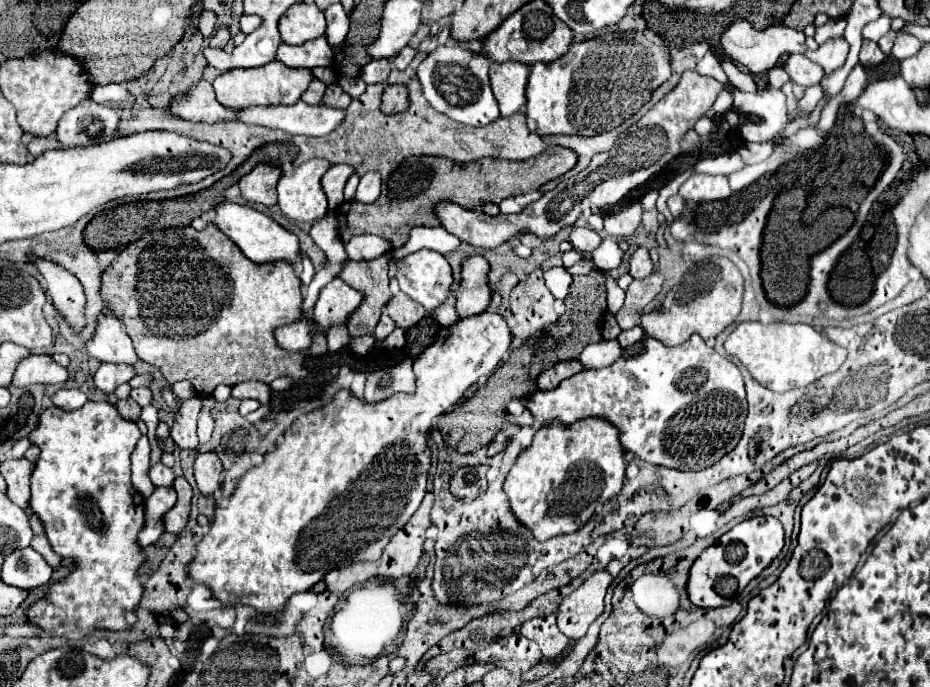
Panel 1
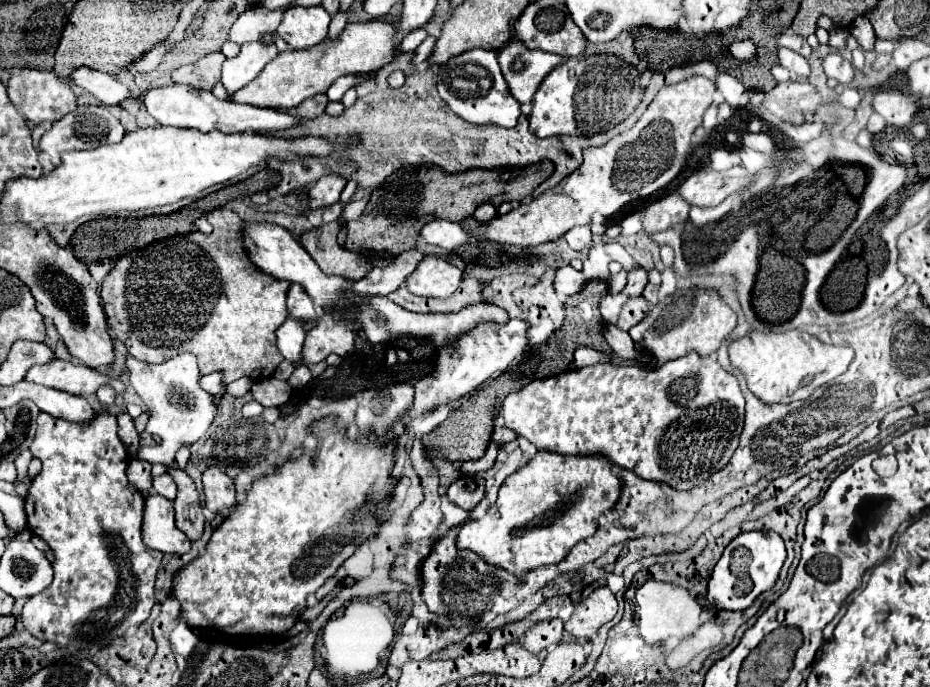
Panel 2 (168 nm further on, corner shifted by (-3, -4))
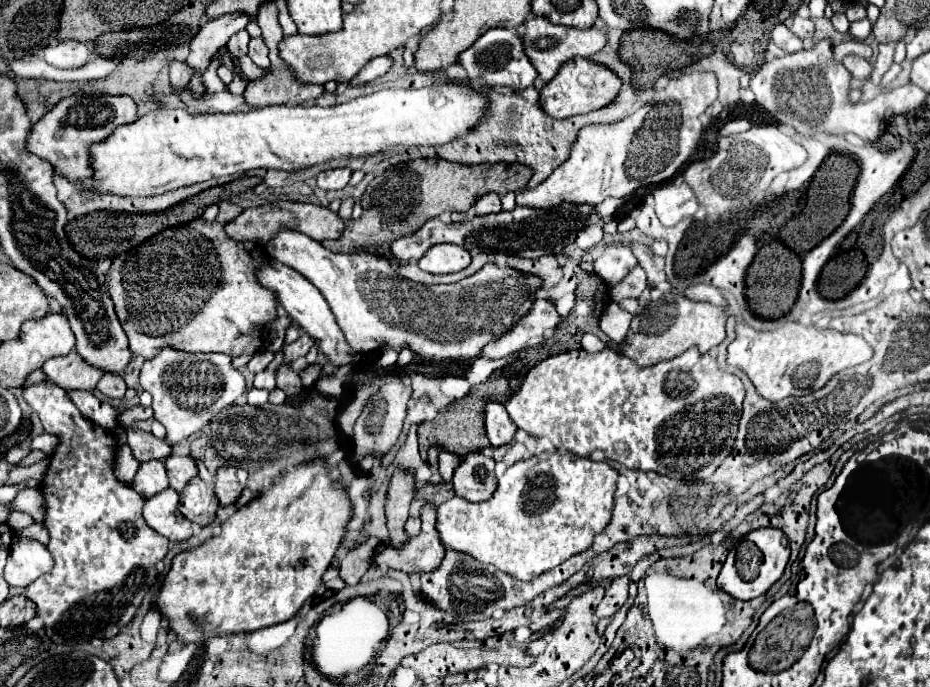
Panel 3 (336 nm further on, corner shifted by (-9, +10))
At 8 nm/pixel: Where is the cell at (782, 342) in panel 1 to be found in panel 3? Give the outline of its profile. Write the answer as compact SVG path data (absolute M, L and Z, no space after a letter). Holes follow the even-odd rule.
M785 322L775 330L737 328L737 338L729 344L727 362L741 368L755 384L757 392L767 400L781 400L787 396L805 396L827 384L827 380L855 364L871 358L869 344L857 334L843 334L837 330L821 330L803 326L799 322Z

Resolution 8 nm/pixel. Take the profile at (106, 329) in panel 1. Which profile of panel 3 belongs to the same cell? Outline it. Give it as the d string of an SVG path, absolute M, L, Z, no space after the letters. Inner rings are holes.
M163 348L155 358L145 360L141 368L141 388L153 396L155 420L167 428L167 444L179 444L197 434L219 416L235 398L245 392L245 378L231 366L225 354L193 354L177 348Z

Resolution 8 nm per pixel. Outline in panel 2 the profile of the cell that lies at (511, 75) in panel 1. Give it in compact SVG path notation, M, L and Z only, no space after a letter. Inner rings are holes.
M511 40L499 50L499 64L509 84L511 94L521 104L531 104L533 94L545 80L545 76L565 58L559 54L547 54L543 50L527 50L523 42Z

